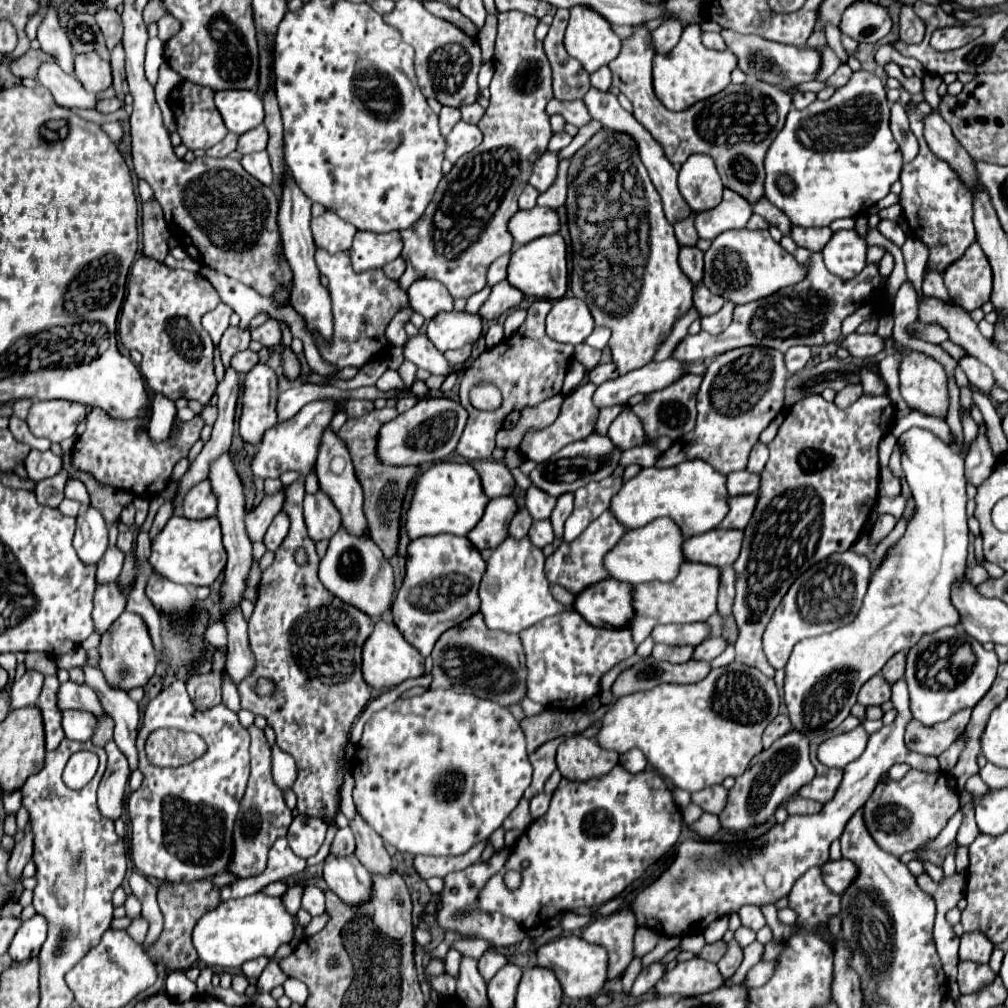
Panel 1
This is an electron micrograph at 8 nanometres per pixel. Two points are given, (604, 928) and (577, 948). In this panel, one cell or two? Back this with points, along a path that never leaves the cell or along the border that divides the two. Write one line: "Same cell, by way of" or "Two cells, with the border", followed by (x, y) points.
Two cells, with the border (583, 939), (585, 939), (585, 941), (588, 941), (589, 943), (600, 945), (601, 947), (604, 947), (607, 950), (608, 969), (606, 974), (606, 981)

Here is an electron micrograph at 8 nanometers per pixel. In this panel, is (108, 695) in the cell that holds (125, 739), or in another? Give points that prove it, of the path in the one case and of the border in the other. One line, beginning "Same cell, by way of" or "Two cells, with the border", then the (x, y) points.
Same cell, by way of (119, 716)

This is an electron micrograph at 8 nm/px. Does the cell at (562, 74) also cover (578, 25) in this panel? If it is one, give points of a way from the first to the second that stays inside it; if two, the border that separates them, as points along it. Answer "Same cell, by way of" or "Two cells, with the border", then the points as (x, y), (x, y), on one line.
Two cells, with the border (569, 10), (570, 17), (564, 34), (564, 46), (567, 53), (579, 61), (590, 74)

